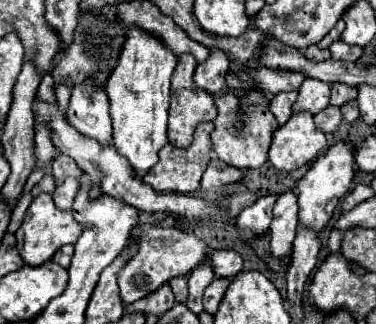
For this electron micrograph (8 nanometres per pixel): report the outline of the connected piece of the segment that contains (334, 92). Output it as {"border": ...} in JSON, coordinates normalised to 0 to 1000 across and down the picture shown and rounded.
{"border":[[[880,259],[880,321],[912,327],[928,309],[949,302],[949,272],[934,272],[923,259]]]}

